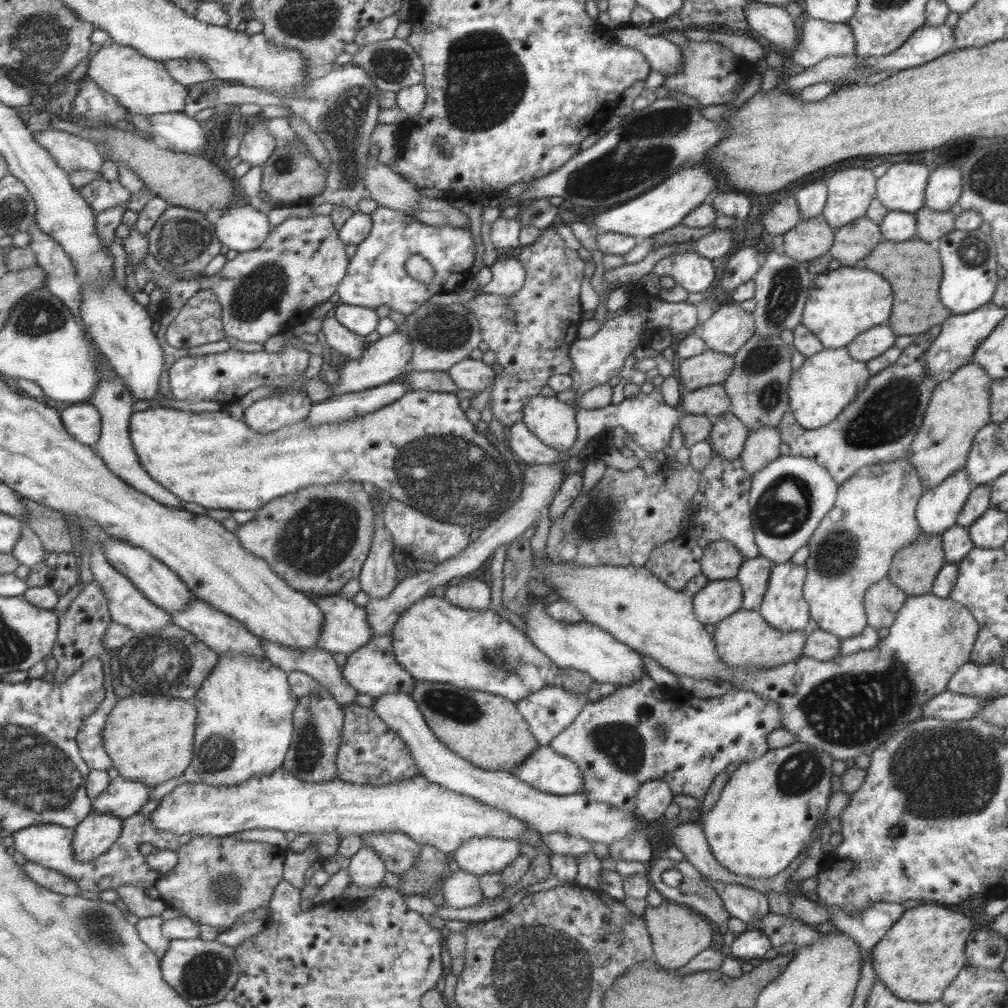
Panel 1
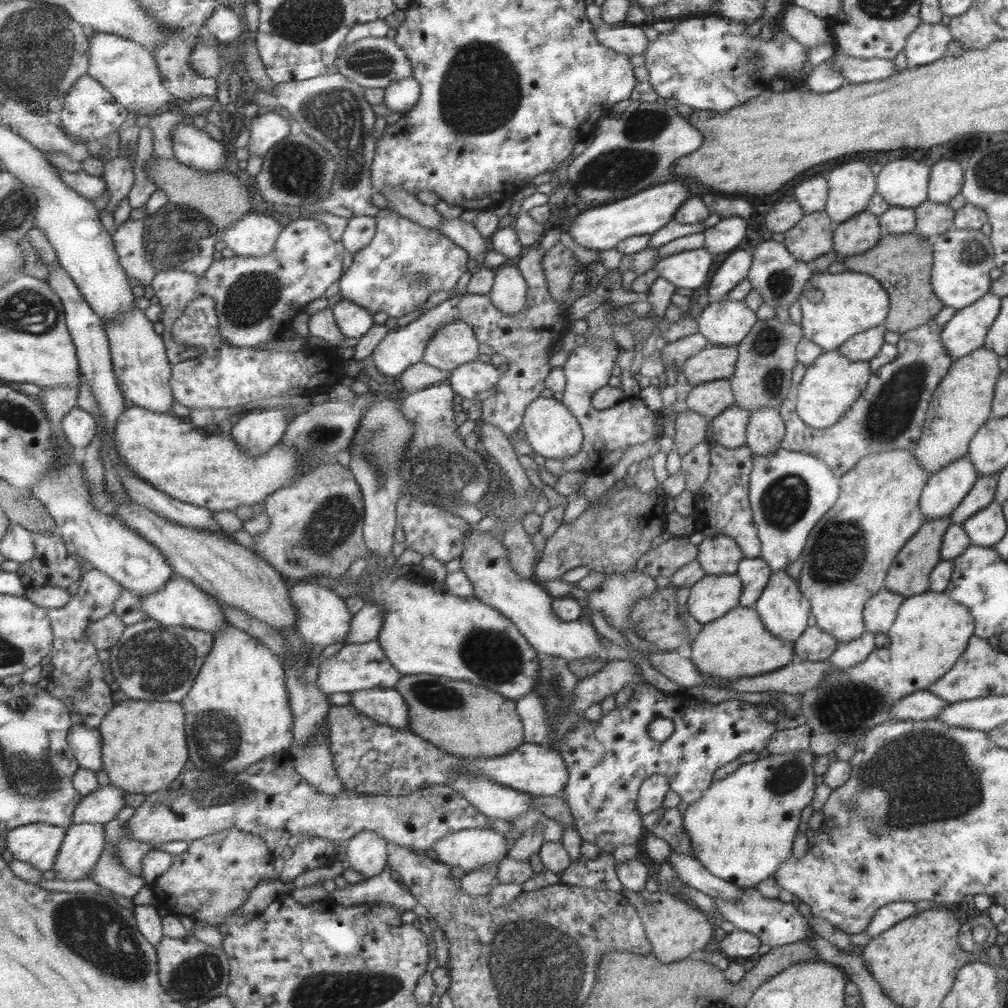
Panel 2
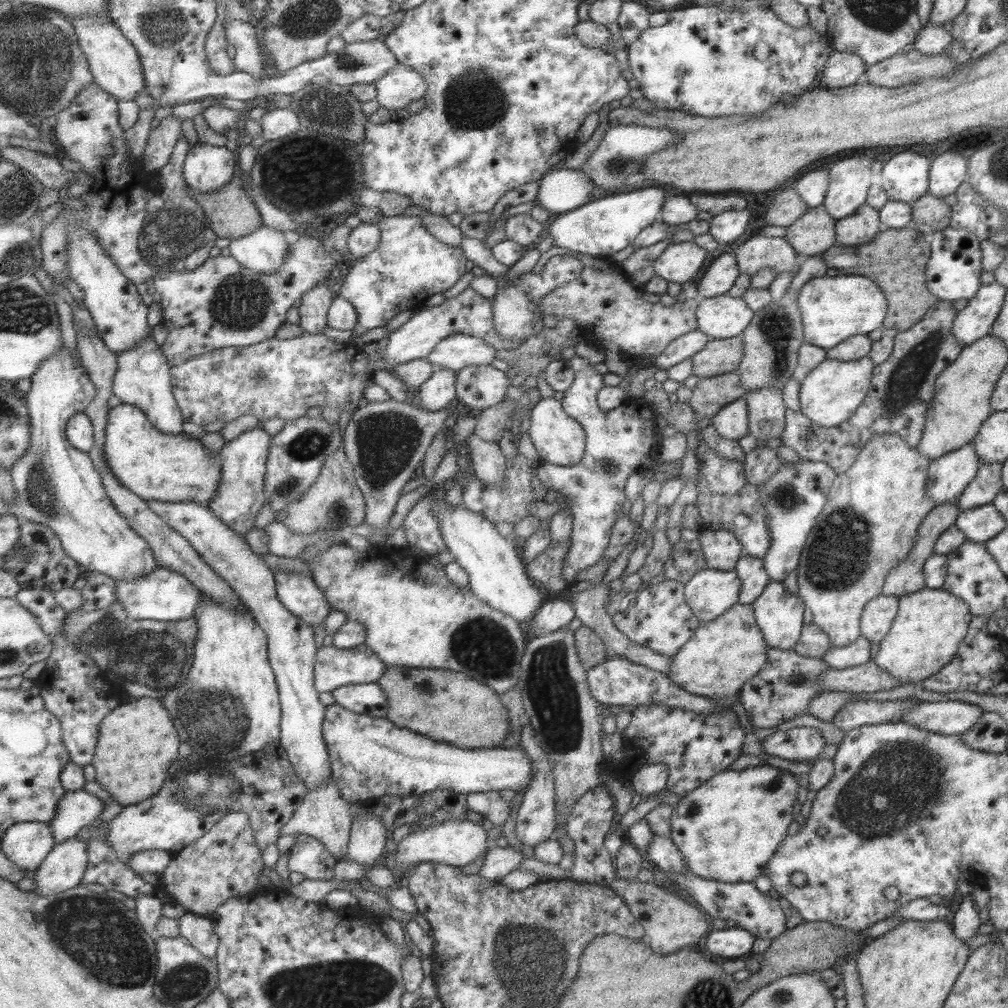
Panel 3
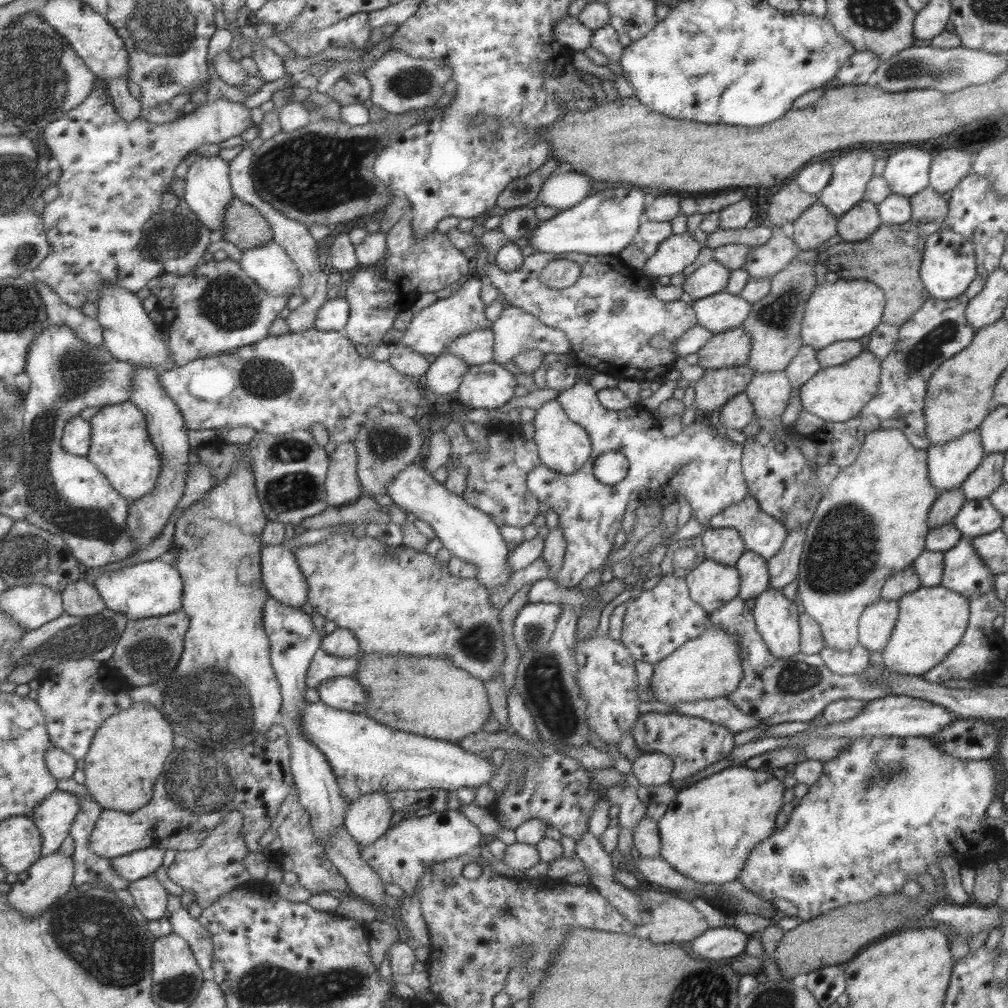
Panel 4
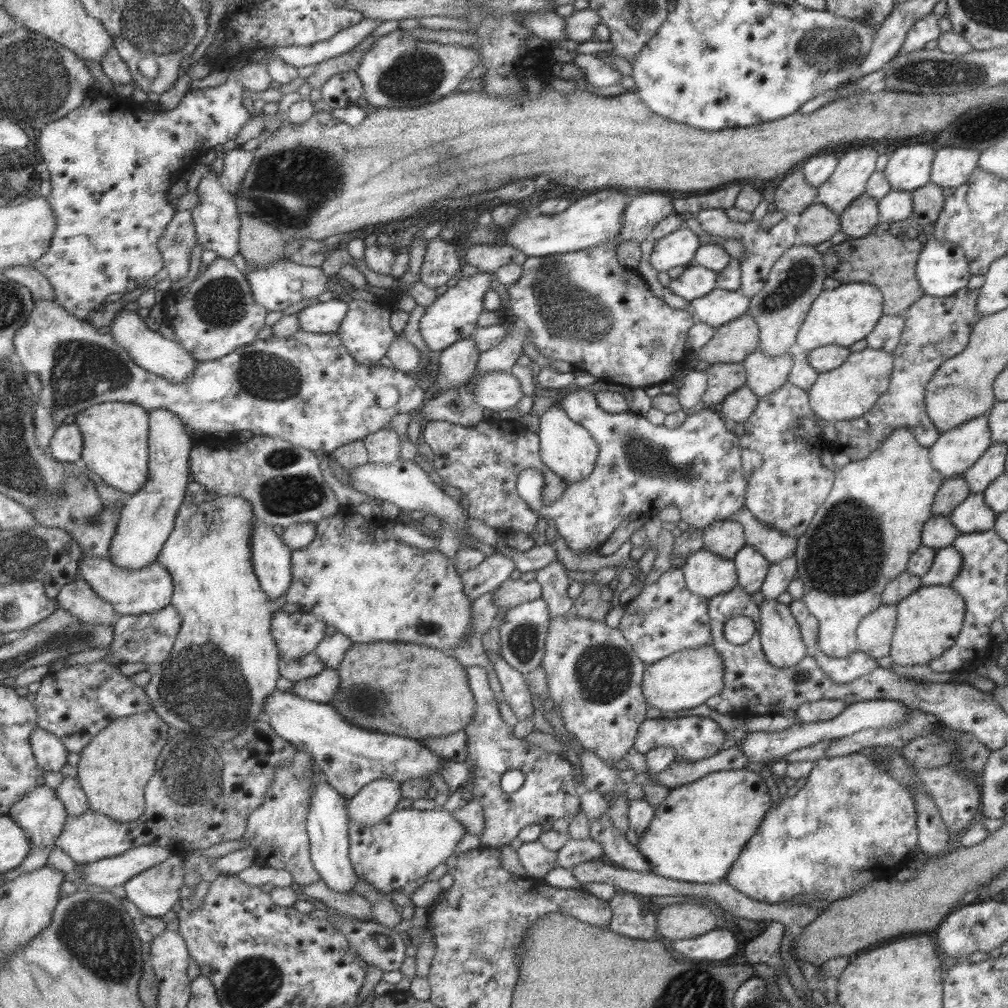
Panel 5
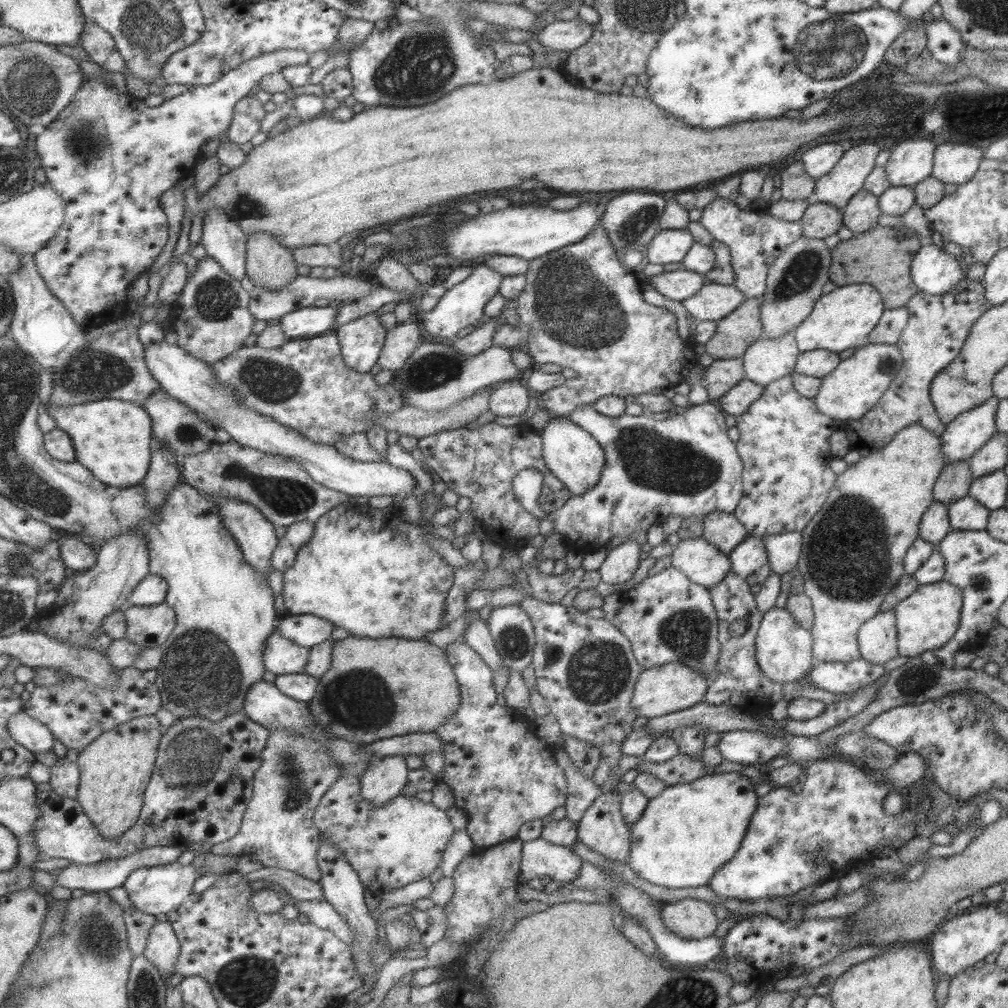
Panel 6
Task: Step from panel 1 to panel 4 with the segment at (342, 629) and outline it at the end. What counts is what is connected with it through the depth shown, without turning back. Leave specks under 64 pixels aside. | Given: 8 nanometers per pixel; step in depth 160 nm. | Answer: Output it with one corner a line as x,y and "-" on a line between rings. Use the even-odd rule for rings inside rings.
262,544
260,573
262,586
273,600
296,609
306,602
307,583
295,556
283,546

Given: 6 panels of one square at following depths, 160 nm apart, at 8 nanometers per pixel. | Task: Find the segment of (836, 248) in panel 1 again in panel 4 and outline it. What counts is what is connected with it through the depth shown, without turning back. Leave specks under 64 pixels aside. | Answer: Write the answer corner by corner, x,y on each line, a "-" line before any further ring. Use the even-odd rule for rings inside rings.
862,198
838,217
837,234
843,241
862,241
881,224
876,204

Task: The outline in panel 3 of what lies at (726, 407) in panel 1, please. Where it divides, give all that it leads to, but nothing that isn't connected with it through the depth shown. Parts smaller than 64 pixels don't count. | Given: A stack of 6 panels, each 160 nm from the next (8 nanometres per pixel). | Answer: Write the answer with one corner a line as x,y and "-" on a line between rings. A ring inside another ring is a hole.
736,371
699,378
692,388
689,406
699,415
712,417
722,405
746,393

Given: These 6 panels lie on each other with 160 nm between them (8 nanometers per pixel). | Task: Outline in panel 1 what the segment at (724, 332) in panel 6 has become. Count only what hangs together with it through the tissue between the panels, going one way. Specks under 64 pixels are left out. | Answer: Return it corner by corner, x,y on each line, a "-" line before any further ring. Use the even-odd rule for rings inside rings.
705,349
701,354
683,359
677,372
681,386
693,389
722,384
734,365
732,355

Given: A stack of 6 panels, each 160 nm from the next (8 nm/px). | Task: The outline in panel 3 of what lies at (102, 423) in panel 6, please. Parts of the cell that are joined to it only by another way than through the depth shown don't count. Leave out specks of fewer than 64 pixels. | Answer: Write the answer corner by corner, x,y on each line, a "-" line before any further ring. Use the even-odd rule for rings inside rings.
121,402
109,412
106,426
105,456
115,477
125,484
125,487
139,495
145,501
157,500
161,502
183,503
187,500
198,505
209,504
216,497
220,481
220,459
209,457
208,451
199,443
199,439
190,435
165,434
152,425
141,407

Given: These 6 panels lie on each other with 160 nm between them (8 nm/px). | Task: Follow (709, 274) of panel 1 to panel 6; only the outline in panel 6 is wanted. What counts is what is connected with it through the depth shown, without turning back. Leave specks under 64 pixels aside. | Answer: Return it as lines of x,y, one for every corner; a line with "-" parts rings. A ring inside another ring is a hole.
659,229
646,244
647,260
651,264
681,262
694,243
691,233
685,229

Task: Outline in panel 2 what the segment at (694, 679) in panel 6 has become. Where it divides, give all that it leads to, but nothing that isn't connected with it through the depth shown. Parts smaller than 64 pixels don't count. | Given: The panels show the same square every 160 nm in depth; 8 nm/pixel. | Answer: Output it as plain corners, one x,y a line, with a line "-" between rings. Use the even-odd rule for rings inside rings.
738,604
723,617
703,625
690,642
685,654
703,676
727,682
785,666
789,661
796,659
793,645
791,640
772,636
763,627
754,608
747,609

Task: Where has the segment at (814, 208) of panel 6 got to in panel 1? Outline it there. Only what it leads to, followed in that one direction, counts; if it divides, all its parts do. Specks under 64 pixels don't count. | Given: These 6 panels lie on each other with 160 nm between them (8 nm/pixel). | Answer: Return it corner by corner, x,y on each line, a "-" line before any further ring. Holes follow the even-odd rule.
822,214
800,219
793,228
782,234
781,251
797,262
819,258
830,249
834,231

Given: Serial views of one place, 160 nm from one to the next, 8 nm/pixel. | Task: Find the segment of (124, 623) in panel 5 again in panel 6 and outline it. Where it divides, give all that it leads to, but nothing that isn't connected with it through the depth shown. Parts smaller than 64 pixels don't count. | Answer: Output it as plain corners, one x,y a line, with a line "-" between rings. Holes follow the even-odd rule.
165,601
155,606
129,605
125,618
126,637
145,648
161,645
175,628
174,610

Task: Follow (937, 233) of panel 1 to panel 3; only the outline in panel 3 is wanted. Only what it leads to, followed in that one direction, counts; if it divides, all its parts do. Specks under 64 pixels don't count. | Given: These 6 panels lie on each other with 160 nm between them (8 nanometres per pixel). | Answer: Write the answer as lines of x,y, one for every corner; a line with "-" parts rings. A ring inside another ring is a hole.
925,193
911,202
911,227
929,237
935,231
948,226
950,221
950,206
942,198

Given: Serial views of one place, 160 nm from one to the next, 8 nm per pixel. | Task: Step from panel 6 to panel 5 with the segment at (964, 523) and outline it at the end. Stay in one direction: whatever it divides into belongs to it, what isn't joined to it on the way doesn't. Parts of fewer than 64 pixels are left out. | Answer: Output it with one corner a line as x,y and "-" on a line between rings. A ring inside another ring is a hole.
977,492
970,493
947,518
960,533
978,533
991,530
997,514
985,505
983,494

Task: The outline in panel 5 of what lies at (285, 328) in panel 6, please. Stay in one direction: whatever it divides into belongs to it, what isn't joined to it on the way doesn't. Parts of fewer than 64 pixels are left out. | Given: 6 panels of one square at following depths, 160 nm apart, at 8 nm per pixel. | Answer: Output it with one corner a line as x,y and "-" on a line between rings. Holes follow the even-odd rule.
347,298
312,303
293,316
297,317
298,330
315,334
335,333
347,312

